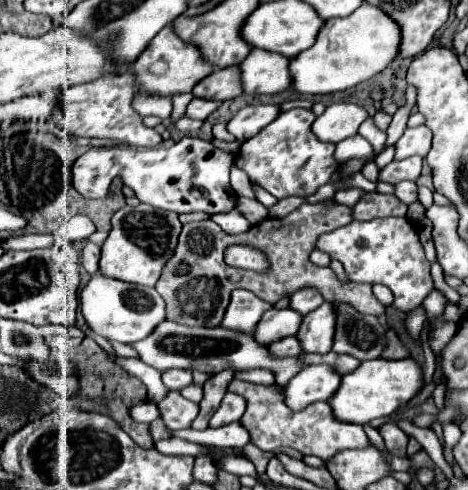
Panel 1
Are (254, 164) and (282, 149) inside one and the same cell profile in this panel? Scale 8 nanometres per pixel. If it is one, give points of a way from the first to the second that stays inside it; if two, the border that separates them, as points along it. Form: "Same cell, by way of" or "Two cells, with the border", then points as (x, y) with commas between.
Same cell, by way of (264, 153)

